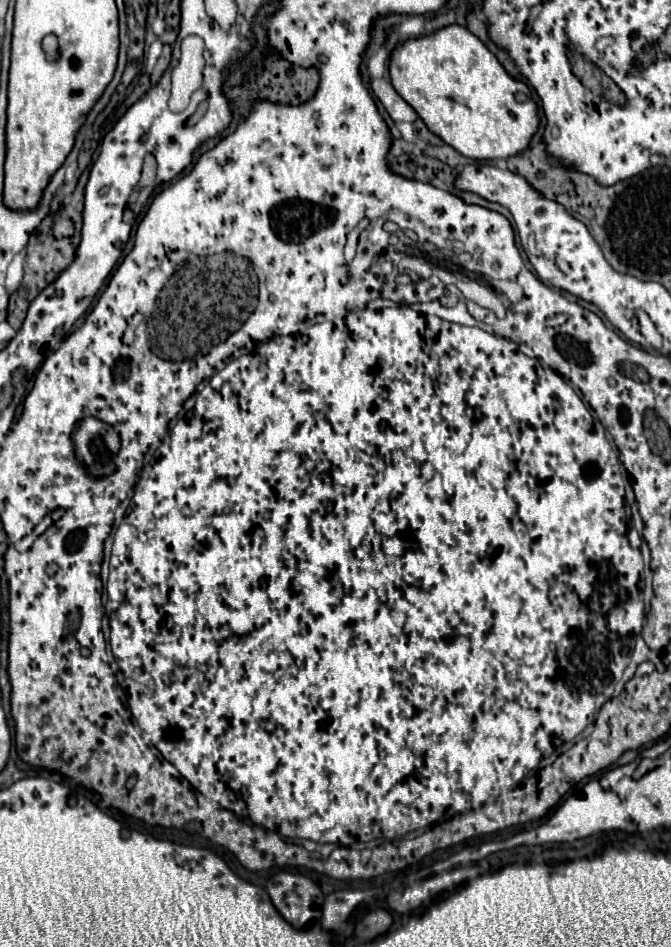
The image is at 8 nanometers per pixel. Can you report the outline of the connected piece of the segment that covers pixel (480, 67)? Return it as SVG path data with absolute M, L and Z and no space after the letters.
M447 26L393 50L391 82L431 132L473 160L509 158L529 148L539 128L531 88L511 78L495 54L467 28Z

